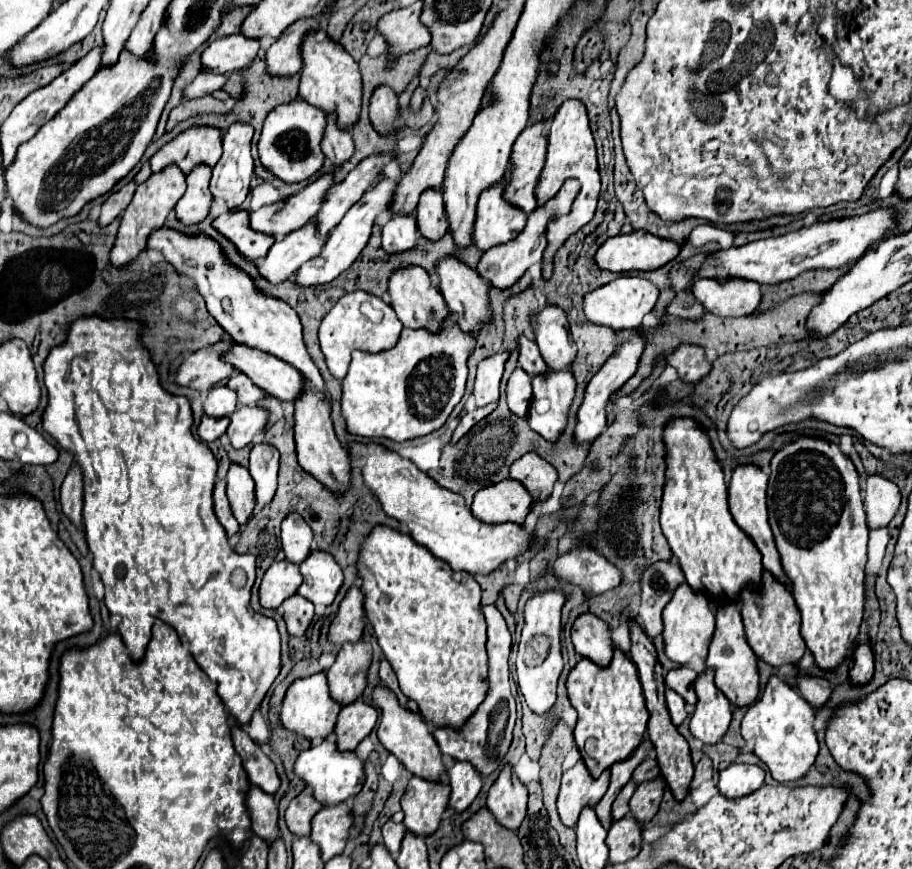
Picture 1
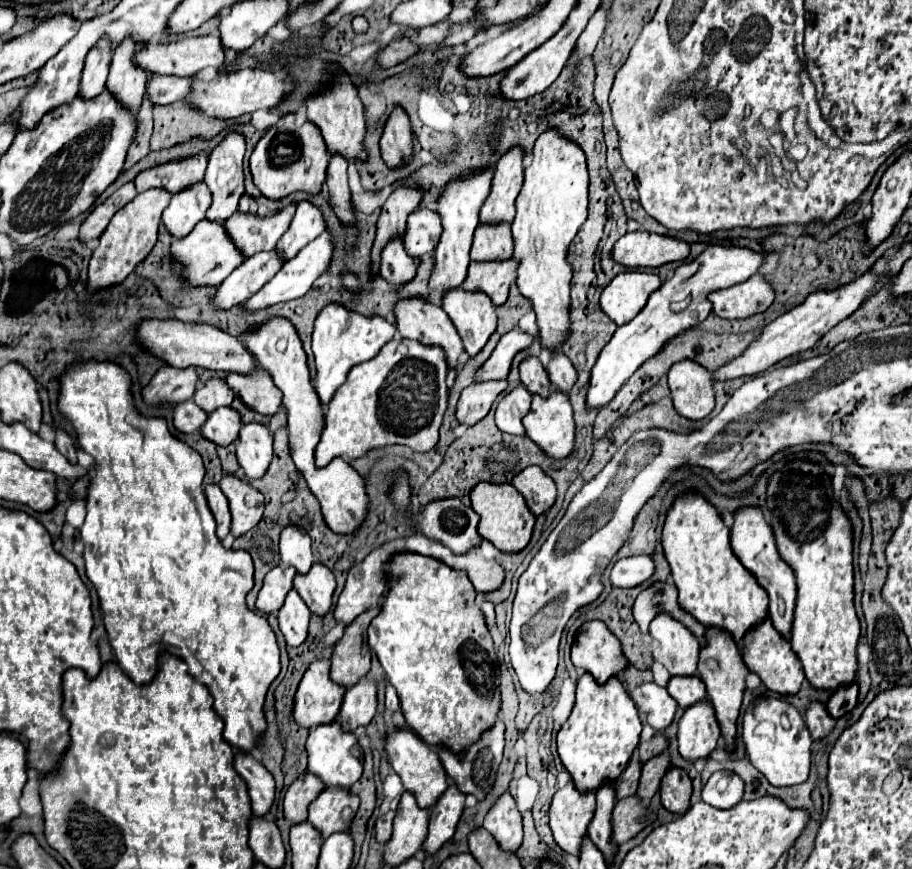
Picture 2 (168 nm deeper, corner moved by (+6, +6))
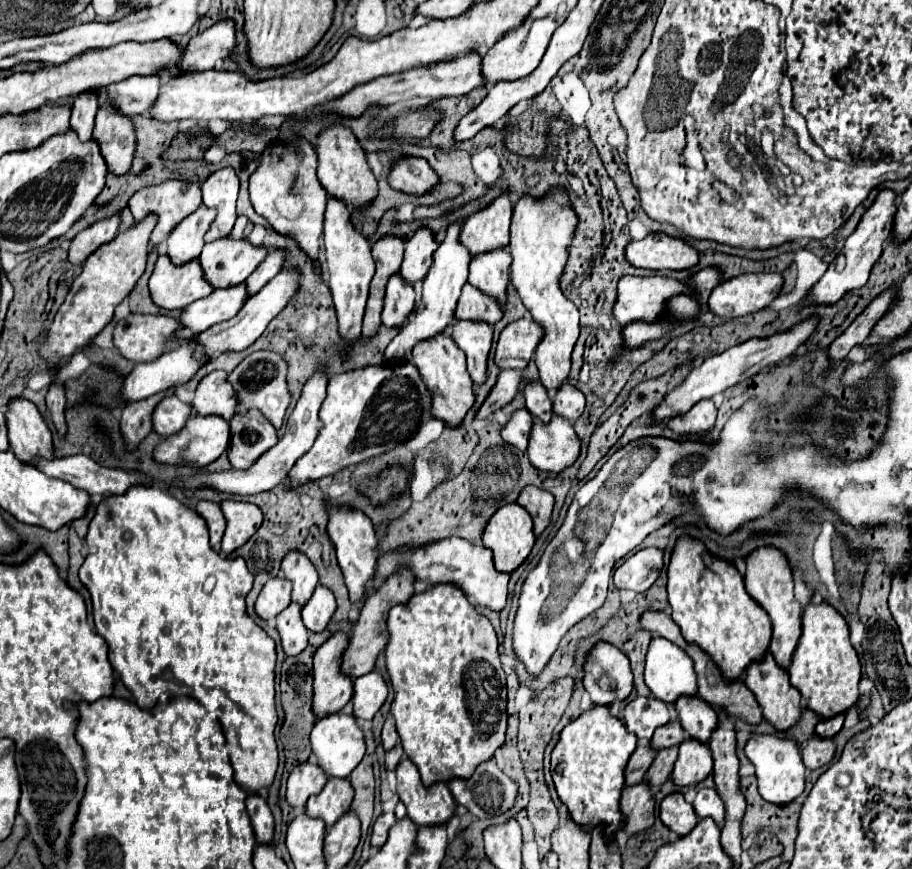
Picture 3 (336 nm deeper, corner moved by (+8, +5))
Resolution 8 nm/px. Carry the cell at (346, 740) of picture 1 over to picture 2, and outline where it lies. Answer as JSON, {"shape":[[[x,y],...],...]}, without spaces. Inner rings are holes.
{"shape":[[[360,680],[346,690],[344,702],[340,708],[342,730],[354,732],[358,726],[366,726],[376,714],[376,684]]]}

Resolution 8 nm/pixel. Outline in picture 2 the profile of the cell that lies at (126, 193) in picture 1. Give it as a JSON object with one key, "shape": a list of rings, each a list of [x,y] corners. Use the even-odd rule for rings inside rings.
{"shape":[[[128,182],[120,190],[116,190],[110,198],[106,198],[100,206],[94,206],[92,212],[88,214],[88,218],[82,222],[78,238],[82,242],[90,242],[90,240],[100,238],[102,232],[106,230],[106,226],[110,224],[112,216],[122,208],[122,204],[128,204],[136,194],[138,192],[134,188],[134,182]]]}

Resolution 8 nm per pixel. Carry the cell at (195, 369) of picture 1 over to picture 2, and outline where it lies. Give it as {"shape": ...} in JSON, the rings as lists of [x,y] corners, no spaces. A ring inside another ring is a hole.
{"shape":[[[162,366],[150,384],[142,390],[144,400],[148,404],[160,404],[160,402],[186,402],[194,392],[198,384],[196,368],[174,368],[174,366]]]}

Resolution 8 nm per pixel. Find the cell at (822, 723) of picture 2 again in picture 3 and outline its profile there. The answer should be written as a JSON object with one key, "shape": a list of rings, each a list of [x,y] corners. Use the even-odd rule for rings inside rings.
{"shape":[[[812,737],[808,743],[802,745],[802,761],[804,761],[806,769],[812,769],[812,771],[830,763],[834,753],[836,753],[836,747],[834,747],[832,739]]]}

